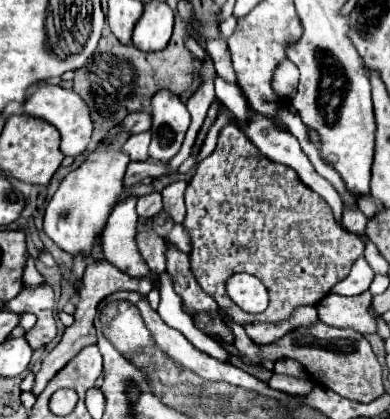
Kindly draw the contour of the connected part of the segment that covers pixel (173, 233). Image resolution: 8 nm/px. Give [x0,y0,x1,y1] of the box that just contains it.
[164,224,192,254]

